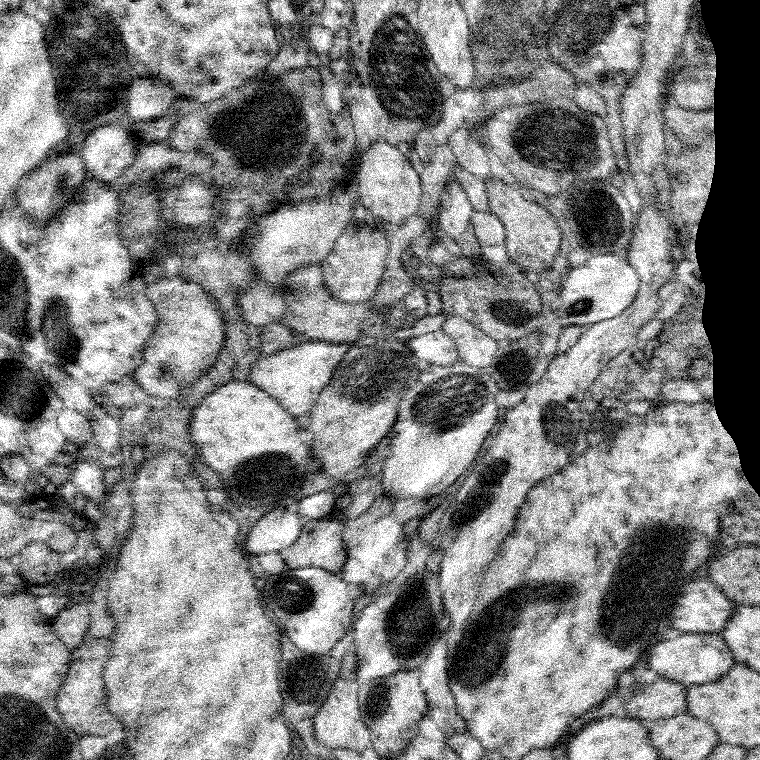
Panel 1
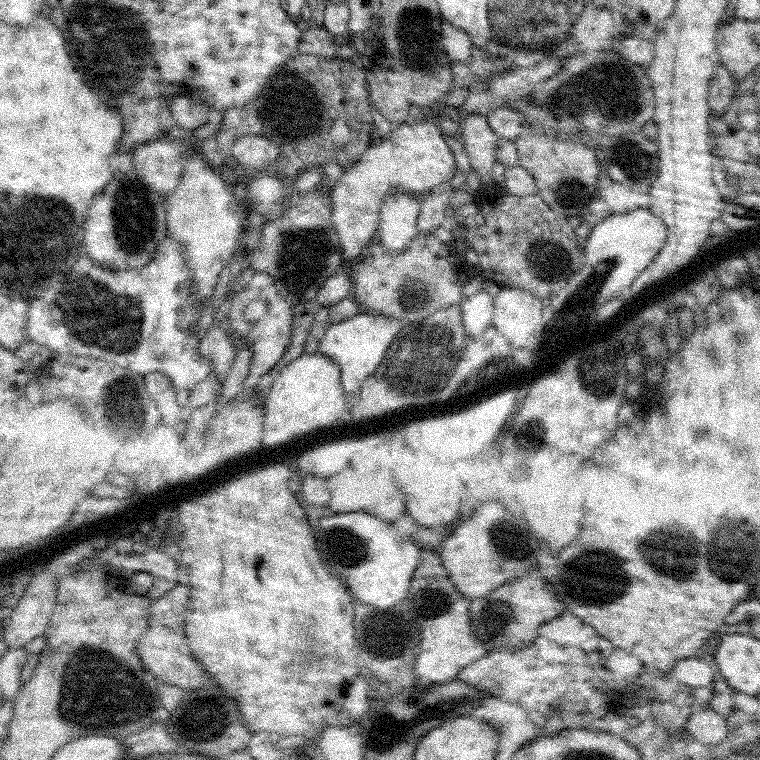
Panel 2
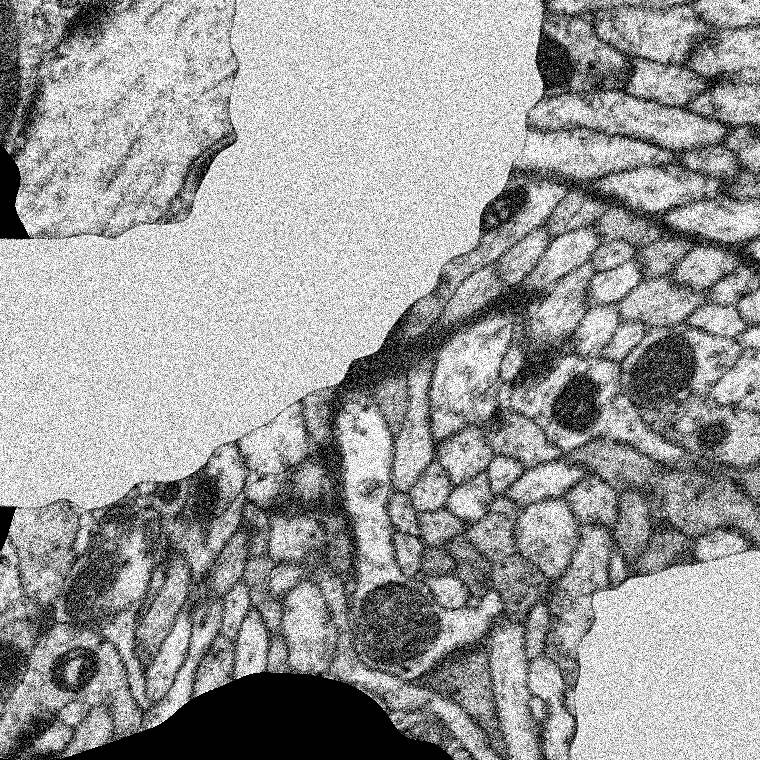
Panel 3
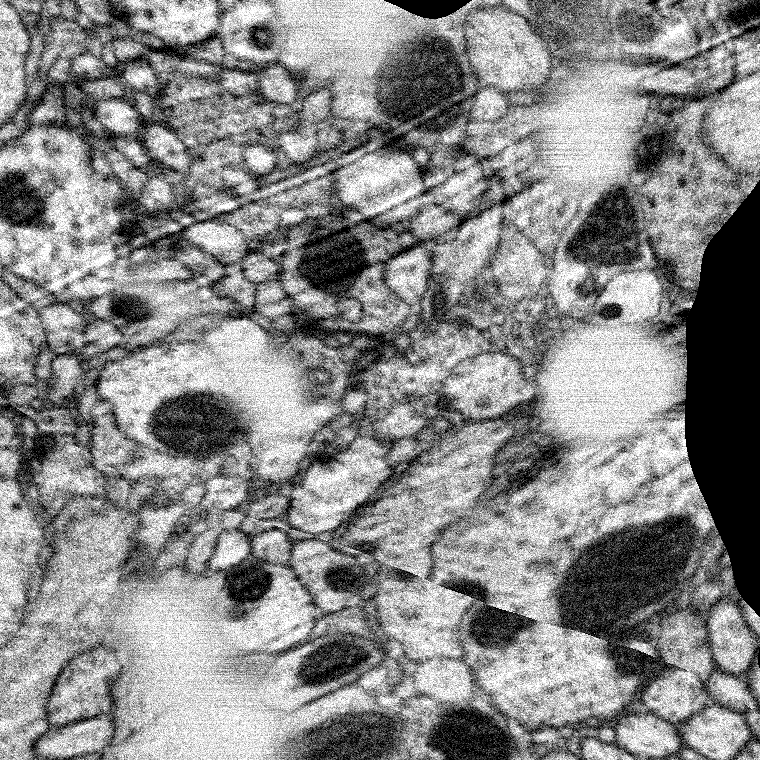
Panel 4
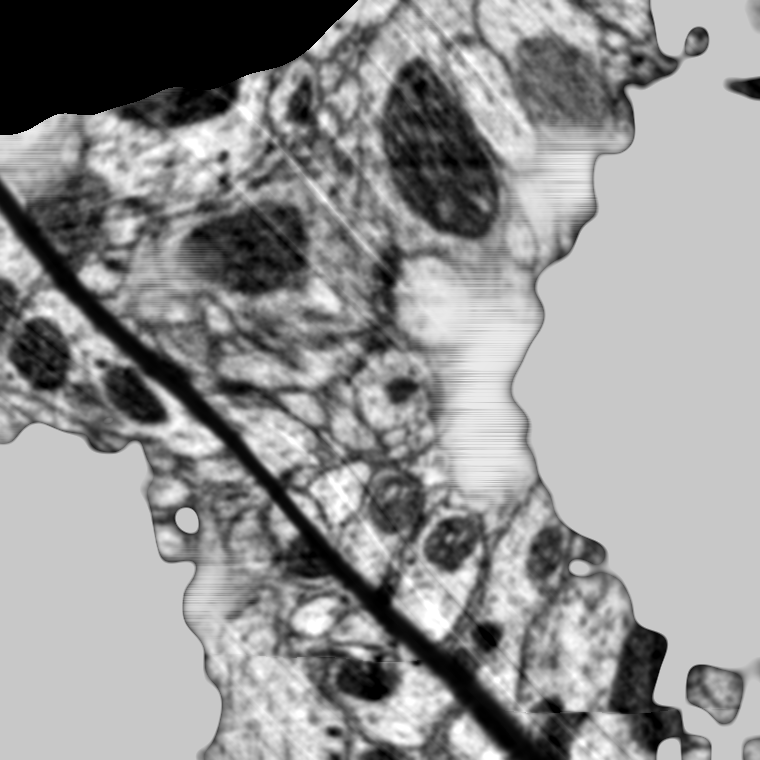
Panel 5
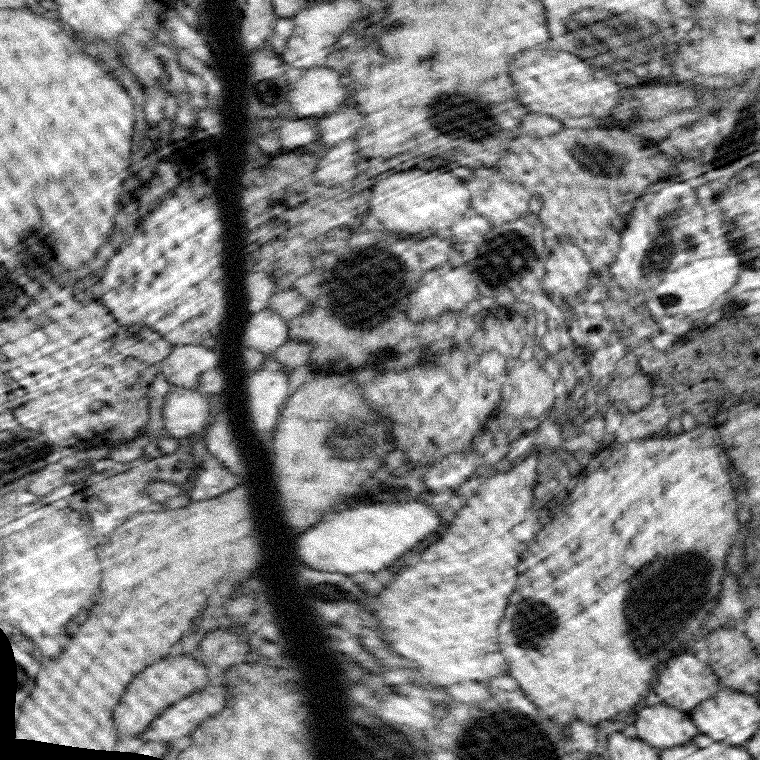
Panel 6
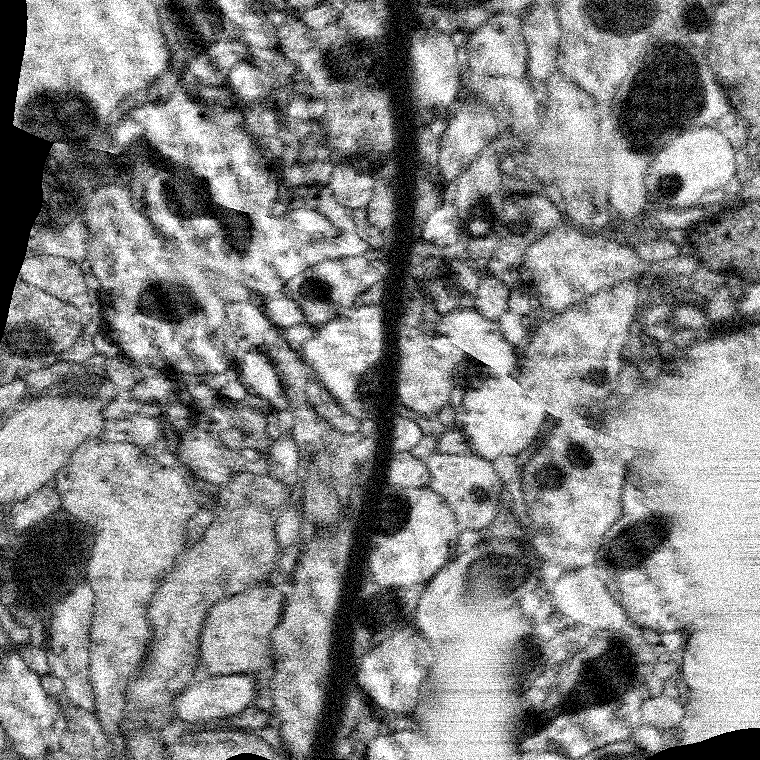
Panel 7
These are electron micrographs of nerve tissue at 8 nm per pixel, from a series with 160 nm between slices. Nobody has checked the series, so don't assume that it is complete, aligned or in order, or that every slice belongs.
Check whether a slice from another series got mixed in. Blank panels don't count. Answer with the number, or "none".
3

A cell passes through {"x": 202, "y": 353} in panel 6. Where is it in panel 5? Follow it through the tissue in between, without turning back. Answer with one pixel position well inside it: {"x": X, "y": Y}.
{"x": 162, "y": 491}

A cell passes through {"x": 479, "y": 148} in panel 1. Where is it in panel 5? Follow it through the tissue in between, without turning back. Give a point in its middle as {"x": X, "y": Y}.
{"x": 521, "y": 241}

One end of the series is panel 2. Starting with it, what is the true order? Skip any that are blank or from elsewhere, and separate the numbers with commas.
2, 1, 5, 7, 4, 6

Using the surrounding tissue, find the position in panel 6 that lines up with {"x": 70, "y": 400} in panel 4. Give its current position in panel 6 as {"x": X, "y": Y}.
{"x": 191, "y": 443}

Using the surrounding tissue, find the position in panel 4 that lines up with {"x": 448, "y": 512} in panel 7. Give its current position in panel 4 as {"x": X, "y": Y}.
{"x": 316, "y": 584}

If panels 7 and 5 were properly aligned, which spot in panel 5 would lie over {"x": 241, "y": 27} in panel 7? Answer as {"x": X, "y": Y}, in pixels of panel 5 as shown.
{"x": 105, "y": 237}

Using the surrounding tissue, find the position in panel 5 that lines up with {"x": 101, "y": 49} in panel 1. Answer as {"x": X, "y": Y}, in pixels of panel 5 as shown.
{"x": 93, "y": 183}

